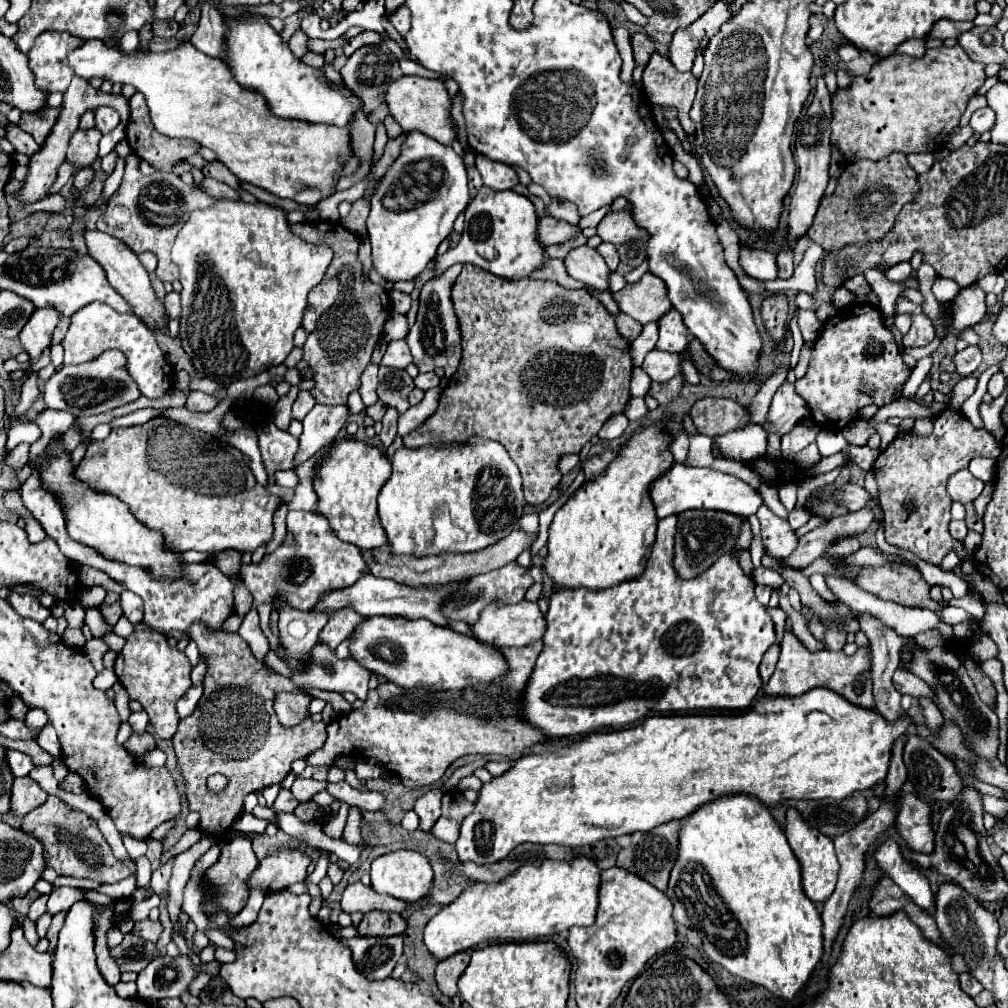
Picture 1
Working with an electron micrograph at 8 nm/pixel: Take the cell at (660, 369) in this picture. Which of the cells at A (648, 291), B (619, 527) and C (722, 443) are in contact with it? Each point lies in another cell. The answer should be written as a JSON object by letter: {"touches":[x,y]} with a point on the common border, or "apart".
{"A":"apart","B":"apart","C":"apart"}

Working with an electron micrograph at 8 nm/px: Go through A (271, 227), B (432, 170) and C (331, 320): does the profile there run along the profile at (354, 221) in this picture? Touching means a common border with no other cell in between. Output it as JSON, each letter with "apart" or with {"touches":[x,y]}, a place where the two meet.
{"A":"apart","B":{"touches":[367,217]},"C":{"touches":[349,230]}}

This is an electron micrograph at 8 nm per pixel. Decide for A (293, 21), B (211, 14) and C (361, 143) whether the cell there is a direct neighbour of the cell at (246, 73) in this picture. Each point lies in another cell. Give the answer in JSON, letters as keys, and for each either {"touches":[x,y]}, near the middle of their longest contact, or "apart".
{"A":{"touches":[281,39]},"B":{"touches":[226,45]},"C":{"touches":[353,116]}}

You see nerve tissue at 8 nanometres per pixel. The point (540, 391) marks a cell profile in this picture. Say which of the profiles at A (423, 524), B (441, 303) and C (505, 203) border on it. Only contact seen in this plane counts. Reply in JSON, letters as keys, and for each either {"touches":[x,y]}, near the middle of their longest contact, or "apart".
{"A":{"touches":[485,437]},"B":{"touches":[457,321]},"C":{"touches":[492,272]}}

